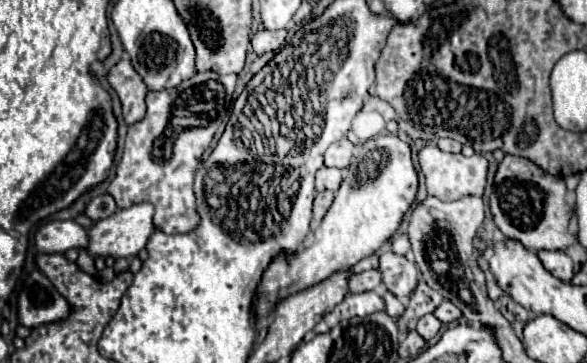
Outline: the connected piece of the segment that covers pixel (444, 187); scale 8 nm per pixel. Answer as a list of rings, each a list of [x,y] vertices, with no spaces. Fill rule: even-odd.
[[[424,147],[418,153],[420,159],[420,169],[426,177],[426,187],[428,195],[434,195],[442,201],[456,201],[466,195],[482,195],[486,187],[486,177],[488,177],[488,161],[484,155],[474,153],[472,157],[464,157],[462,153],[444,153],[438,147]]]

